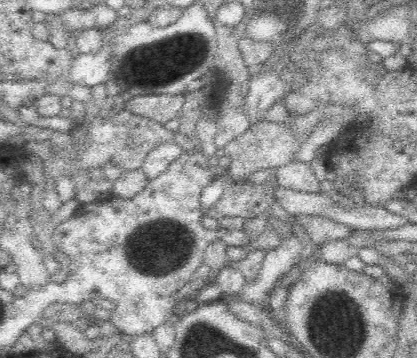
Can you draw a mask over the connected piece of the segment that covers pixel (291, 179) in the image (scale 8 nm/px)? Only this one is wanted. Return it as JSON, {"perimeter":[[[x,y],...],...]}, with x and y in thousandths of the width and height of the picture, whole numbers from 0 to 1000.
{"perimeter":[[[703,450],[650,478],[650,494],[664,503],[664,517],[691,528],[717,547],[736,547],[746,536],[763,536],[767,508],[755,497],[743,458]]]}

